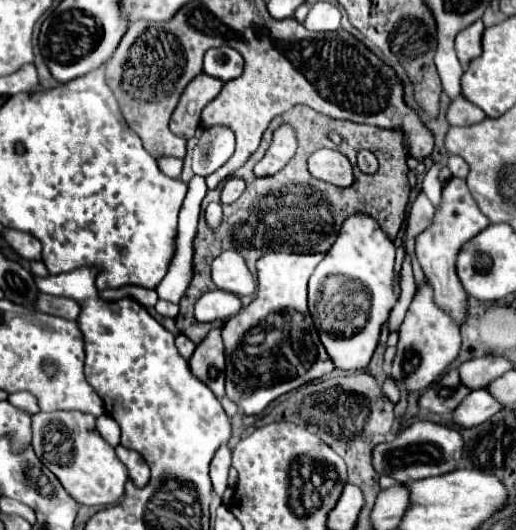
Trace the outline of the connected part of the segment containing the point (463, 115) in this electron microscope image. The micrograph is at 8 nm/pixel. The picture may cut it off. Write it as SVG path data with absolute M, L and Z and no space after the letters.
M457 96L455 100L451 100L447 108L447 122L451 126L471 126L475 122L481 122L483 118L485 118L485 112L475 104L471 104L469 100L465 100L463 96Z

